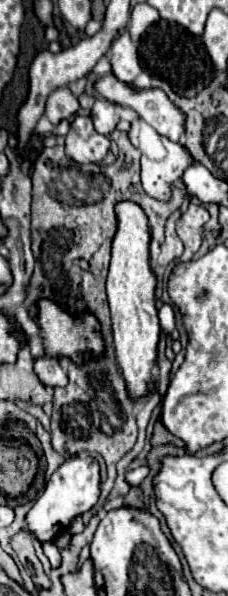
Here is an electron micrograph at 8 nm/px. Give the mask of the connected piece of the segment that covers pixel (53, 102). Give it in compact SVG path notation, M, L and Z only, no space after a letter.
M63 86L49 94L45 116L51 120L51 124L59 124L61 120L71 118L77 110L79 110L77 96L67 86Z

